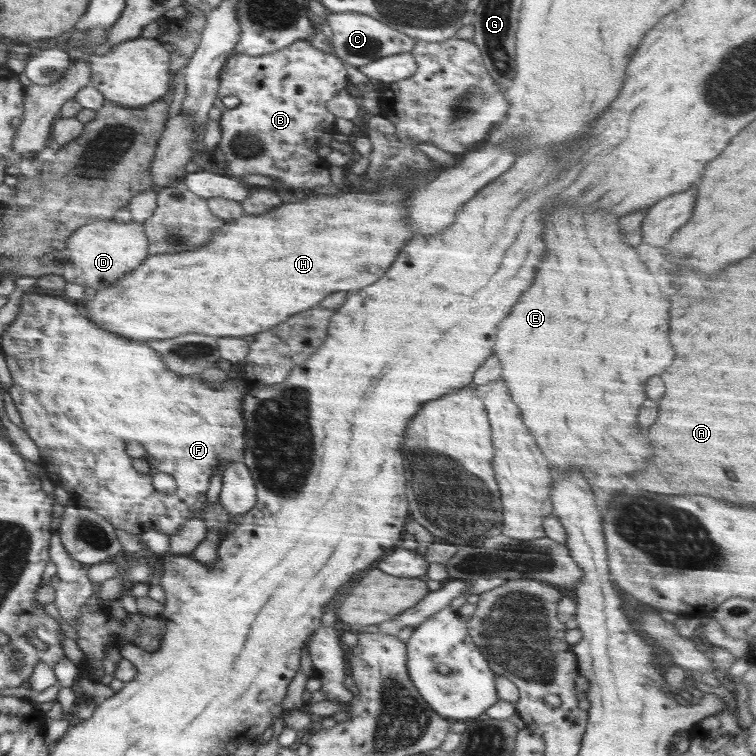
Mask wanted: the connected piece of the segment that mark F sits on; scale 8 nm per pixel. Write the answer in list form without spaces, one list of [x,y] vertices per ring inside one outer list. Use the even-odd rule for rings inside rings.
[[[36,290],[24,294],[20,312],[3,332],[1,345],[1,353],[13,378],[8,392],[24,423],[24,430],[40,448],[41,463],[50,474],[50,482],[68,491],[72,502],[91,508],[108,519],[115,529],[130,534],[140,534],[148,529],[167,535],[178,532],[190,516],[202,511],[212,474],[244,456],[246,426],[242,420],[242,402],[249,388],[246,381],[228,378],[222,388],[212,388],[196,376],[180,376],[168,370],[162,364],[160,354],[152,348],[128,342],[90,324],[77,303],[64,296],[52,297]],[[132,440],[156,458],[154,470],[149,470],[148,474],[130,468],[132,462],[124,452],[124,442]],[[156,472],[172,475],[176,482],[174,493],[156,491],[152,486],[152,474]]]

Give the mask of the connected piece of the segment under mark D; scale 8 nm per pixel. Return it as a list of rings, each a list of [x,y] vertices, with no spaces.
[[[96,220],[76,229],[66,241],[65,255],[60,256],[62,277],[68,283],[82,285],[94,290],[108,288],[116,280],[138,268],[148,257],[148,242],[142,223],[114,220]]]

